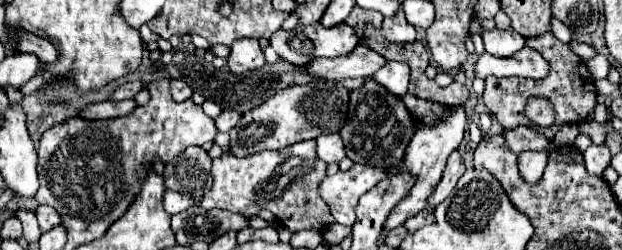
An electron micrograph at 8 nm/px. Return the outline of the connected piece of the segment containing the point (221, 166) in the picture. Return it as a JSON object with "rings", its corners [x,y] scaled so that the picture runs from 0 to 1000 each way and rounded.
{"rings":[[[484,564],[461,596],[426,596],[404,628],[378,628],[371,604],[359,604],[355,628],[342,636],[342,748],[323,796],[326,836],[365,836],[387,852],[391,868],[413,860],[420,836],[432,836],[461,916],[510,916],[535,892],[532,844],[513,788],[513,732],[523,708],[526,652],[513,644],[506,612],[506,564]]]}

